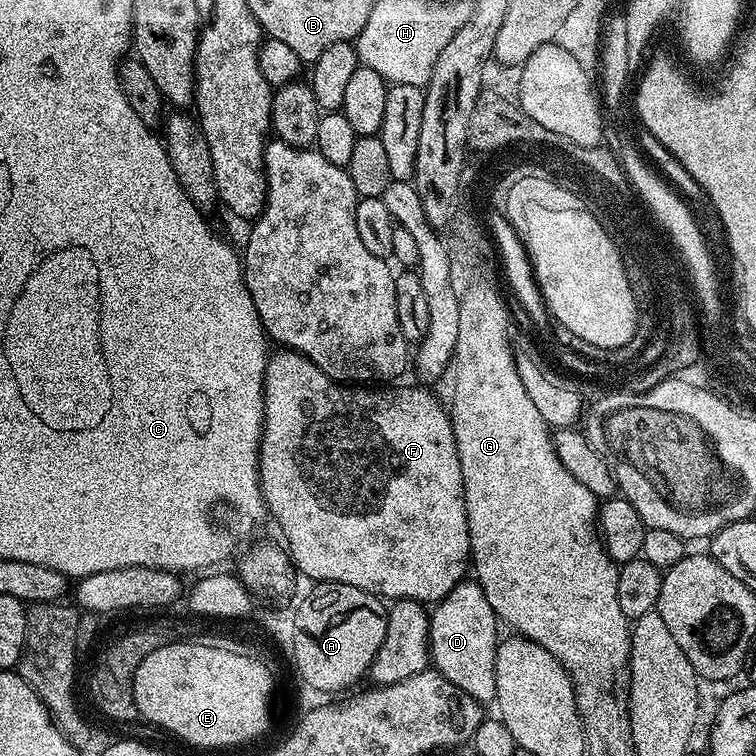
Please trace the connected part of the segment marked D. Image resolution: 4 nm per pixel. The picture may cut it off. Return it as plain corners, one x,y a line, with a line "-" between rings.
472,578
456,584
454,590
431,609
428,621
431,667
481,706
488,706
496,699
496,624
498,618
490,606
490,598
486,598
482,585

